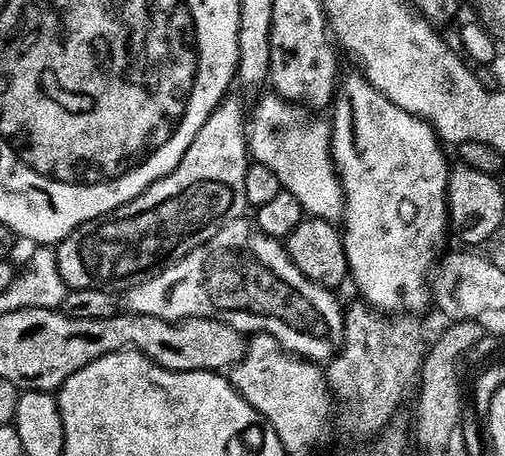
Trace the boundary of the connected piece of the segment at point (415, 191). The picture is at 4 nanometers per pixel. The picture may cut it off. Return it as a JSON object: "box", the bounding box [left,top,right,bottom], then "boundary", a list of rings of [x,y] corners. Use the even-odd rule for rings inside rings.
{"box":[330,73,450,315],"boundary":[[[359,73],[352,74],[348,79],[339,83],[338,89],[332,99],[330,107],[330,129],[332,132],[332,160],[336,163],[336,173],[344,189],[344,216],[342,219],[342,233],[344,235],[344,247],[346,248],[346,260],[348,261],[348,273],[350,282],[356,285],[356,290],[361,299],[367,302],[373,310],[379,310],[385,314],[410,314],[419,315],[419,310],[430,306],[429,274],[445,253],[444,241],[450,238],[450,223],[448,220],[448,175],[450,165],[444,159],[445,147],[436,136],[430,122],[424,122],[418,116],[398,108],[382,92],[378,92],[368,82],[367,78]]]}

